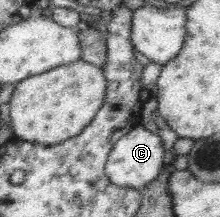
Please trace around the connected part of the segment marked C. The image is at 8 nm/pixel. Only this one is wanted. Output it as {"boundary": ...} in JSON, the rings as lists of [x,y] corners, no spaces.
{"boundary":[[[142,124],[134,126],[124,134],[110,150],[105,165],[105,175],[117,186],[128,186],[142,191],[152,180],[155,180],[166,164],[166,150],[163,141],[157,134],[145,129]]]}

